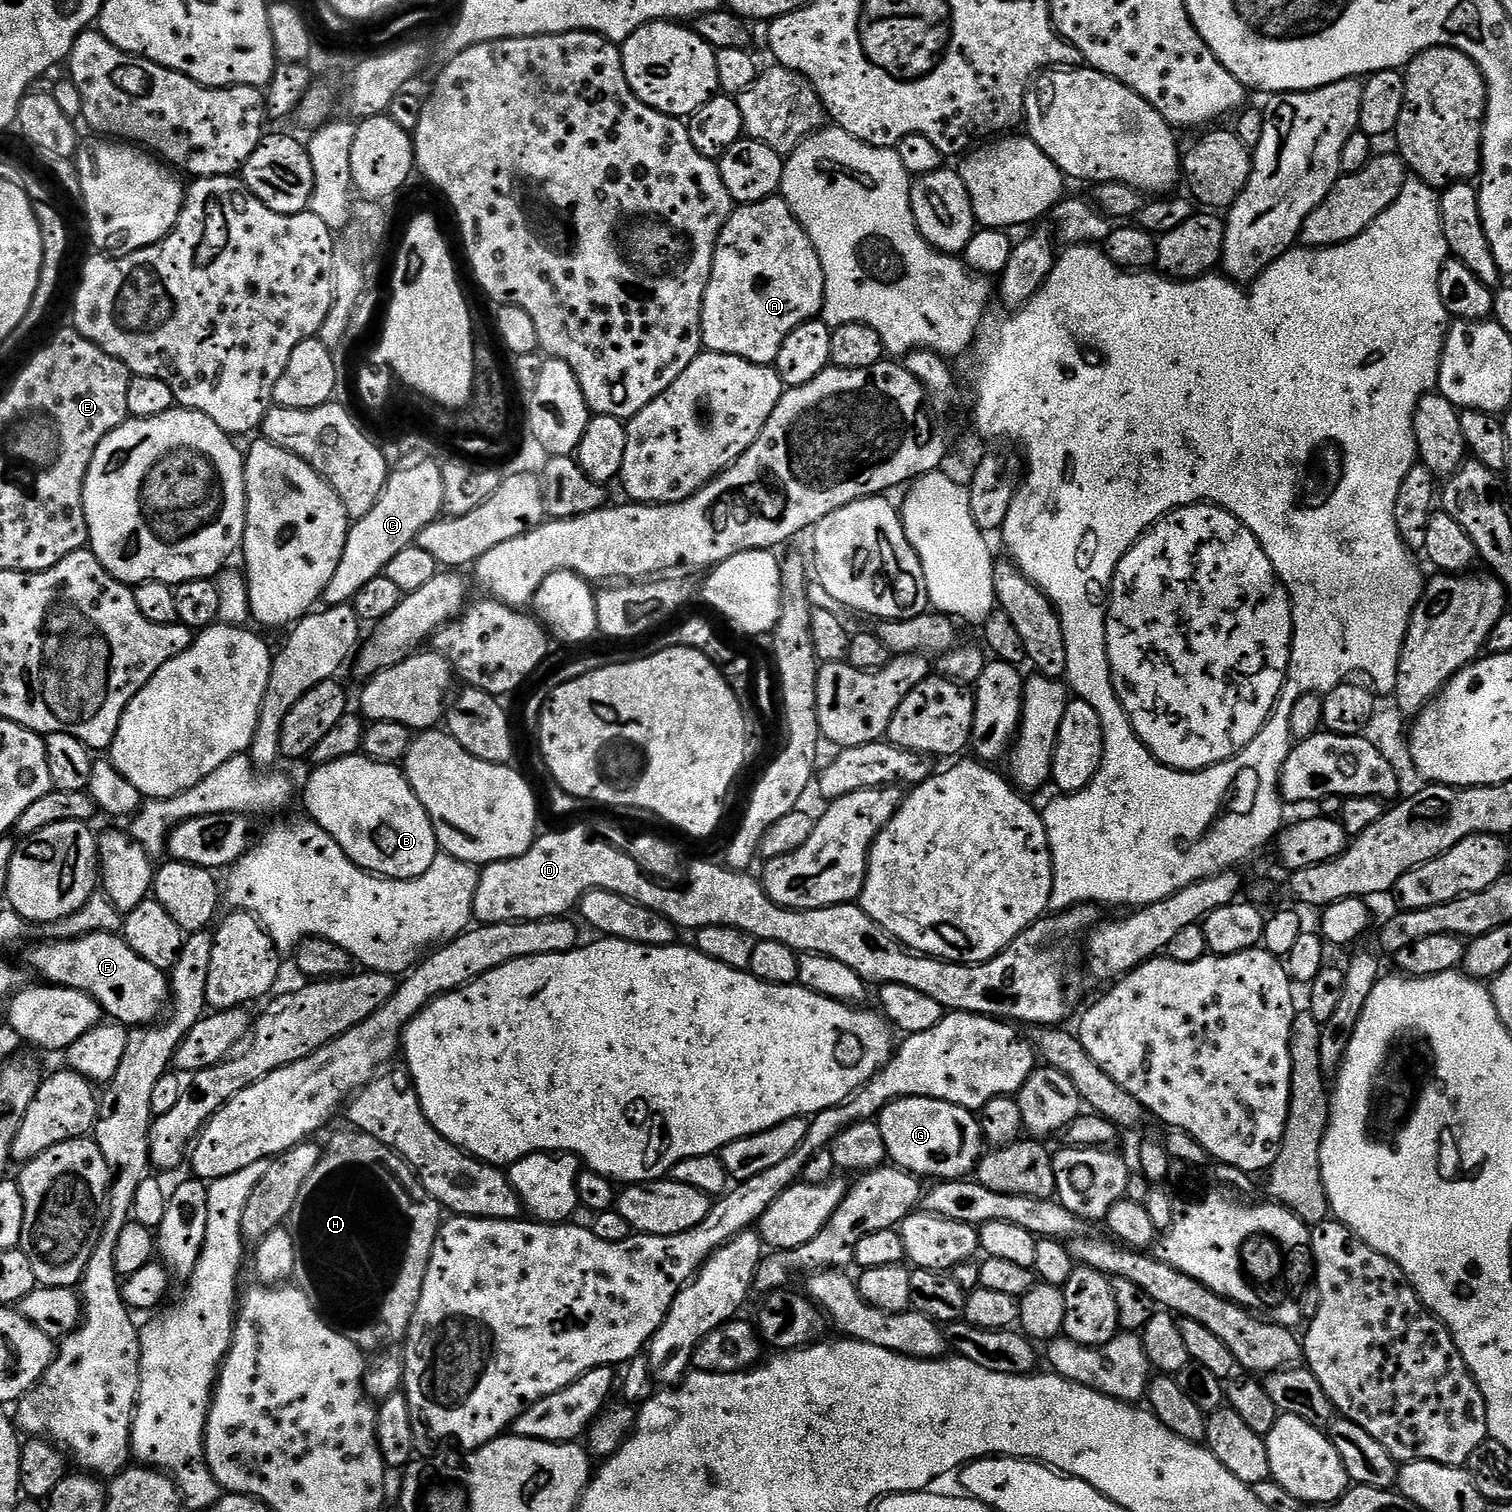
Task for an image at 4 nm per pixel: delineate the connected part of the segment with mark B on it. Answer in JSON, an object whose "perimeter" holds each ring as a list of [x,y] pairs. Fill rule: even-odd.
{"perimeter":[[[357,754],[347,756],[346,758],[338,758],[329,764],[315,765],[311,770],[313,772],[309,774],[308,781],[304,784],[304,808],[312,815],[309,816],[311,823],[317,824],[322,830],[326,830],[326,834],[330,834],[330,838],[334,838],[334,842],[338,842],[338,846],[342,846],[344,853],[347,854],[357,866],[364,869],[366,872],[372,873],[373,876],[382,876],[385,880],[409,880],[410,878],[418,878],[422,874],[426,874],[426,870],[430,870],[434,858],[438,855],[434,826],[430,822],[430,818],[426,814],[422,802],[418,802],[418,798],[410,786],[408,777],[404,775],[403,771],[401,771],[397,765],[374,762],[369,756]]]}

